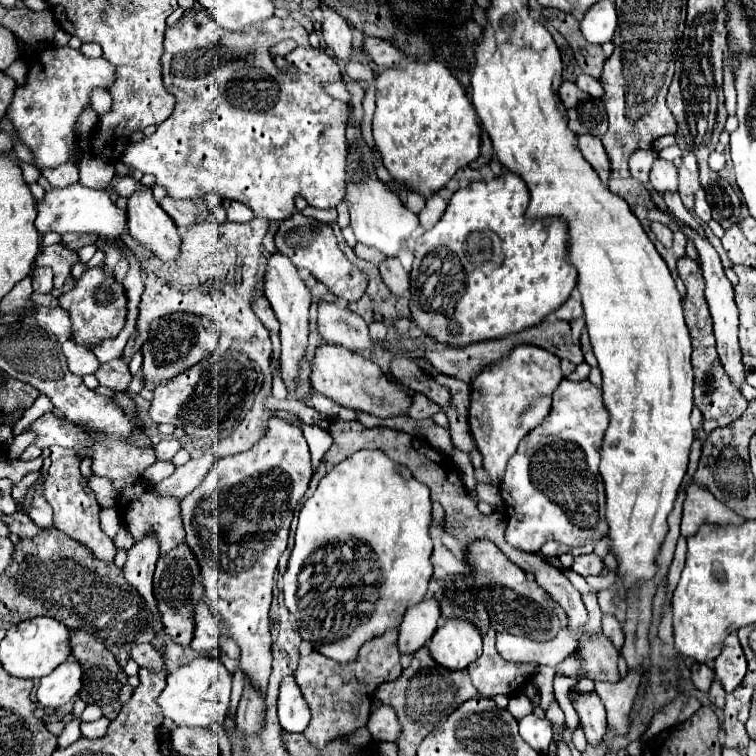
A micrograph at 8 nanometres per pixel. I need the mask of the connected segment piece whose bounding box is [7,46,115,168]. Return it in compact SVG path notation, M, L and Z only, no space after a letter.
M47 48L41 54L41 64L33 64L25 86L17 86L13 104L7 114L19 134L19 140L27 144L41 166L59 166L67 162L71 148L77 144L75 120L89 104L89 94L97 86L111 86L115 68L103 58L85 58L73 48Z

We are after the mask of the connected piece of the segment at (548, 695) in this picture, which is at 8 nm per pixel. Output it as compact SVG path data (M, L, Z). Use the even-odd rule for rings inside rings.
M539 666L537 670L535 670L535 674L533 674L533 680L535 680L535 684L537 684L537 688L541 690L541 706L543 708L547 708L547 704L555 698L553 696L553 672L555 672L555 668L549 668L549 666Z

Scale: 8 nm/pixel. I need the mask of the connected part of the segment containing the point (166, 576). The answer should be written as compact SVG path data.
M181 542L177 548L171 552L163 554L157 560L155 568L155 600L157 600L157 610L161 614L161 622L165 628L165 634L173 638L175 644L189 646L195 634L195 604L205 602L205 586L201 582L201 568L199 562L195 560L195 554L187 546L187 542Z

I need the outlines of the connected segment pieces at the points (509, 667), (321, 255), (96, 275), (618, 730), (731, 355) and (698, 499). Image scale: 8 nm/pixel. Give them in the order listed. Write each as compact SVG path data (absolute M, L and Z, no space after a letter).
M495 630L483 634L483 654L471 662L469 676L481 696L493 698L497 694L513 694L527 678L531 678L527 666L507 662L495 650Z
M293 214L291 218L283 220L277 234L275 234L275 246L281 254L285 254L297 268L309 270L319 282L323 282L335 296L345 298L347 302L357 302L365 288L363 288L363 276L359 270L347 262L345 254L339 250L337 240L333 236L333 230L327 224L321 224L313 218L307 218L303 214Z
M93 266L85 270L85 274L75 280L73 290L59 296L59 306L71 314L73 322L73 340L77 344L89 346L103 338L115 338L127 320L127 294L121 282L103 266Z
M629 672L625 680L619 680L615 684L595 682L595 694L605 704L607 724L615 736L629 734L629 724L631 724L629 714L631 714L631 706L637 694L637 686L639 686L637 672Z
M665 212L677 226L679 230L687 236L687 240L691 240L699 252L699 264L701 264L701 270L703 270L703 278L705 278L705 300L709 304L709 310L711 310L711 318L713 318L713 324L715 324L715 338L717 338L717 352L719 352L719 358L723 360L723 366L727 370L727 374L731 376L731 380L735 382L735 386L739 388L741 382L745 380L745 372L743 372L743 362L741 362L741 350L739 350L739 344L737 344L737 326L739 326L739 312L737 312L737 306L735 306L735 300L733 300L733 286L731 282L727 280L725 272L723 272L723 266L721 266L721 260L719 260L719 254L715 252L715 248L709 244L707 238L703 238L695 228L691 228L689 224L685 224L683 220L679 220L677 216Z
M695 482L687 484L687 498L683 504L683 518L681 518L681 534L691 536L699 530L705 522L737 522L743 524L746 519L737 516L729 510L723 502L719 502L705 486Z

